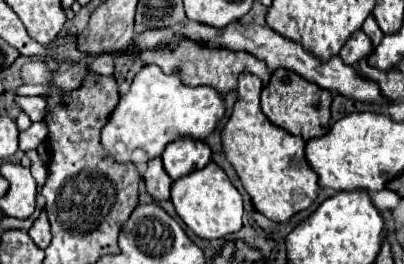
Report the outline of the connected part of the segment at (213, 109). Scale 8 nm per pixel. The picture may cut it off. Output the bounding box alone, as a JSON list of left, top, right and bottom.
[102,65,224,201]

